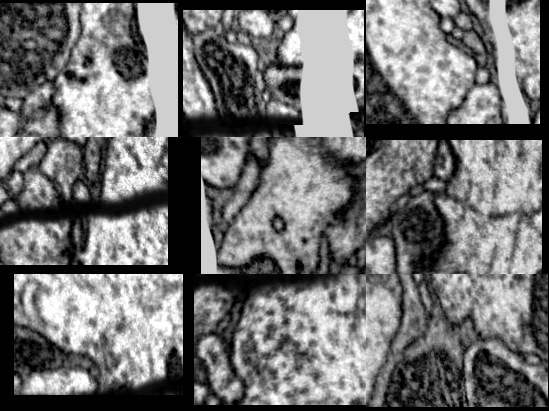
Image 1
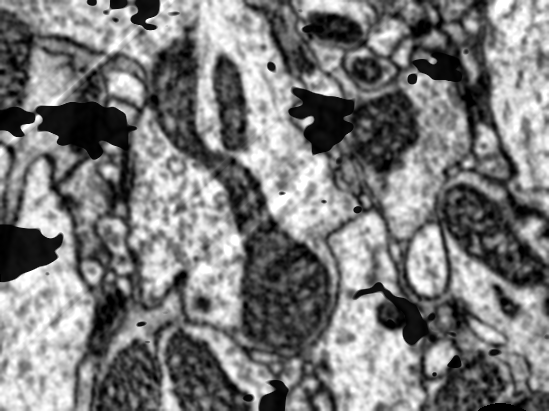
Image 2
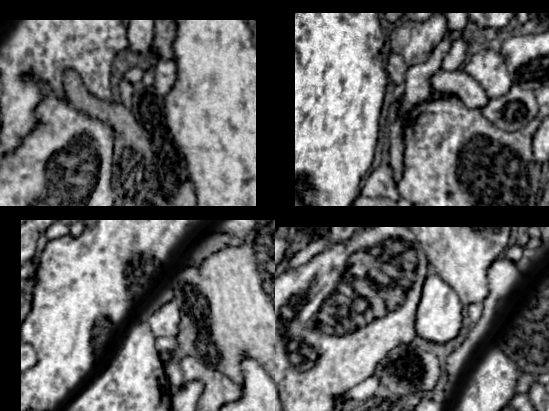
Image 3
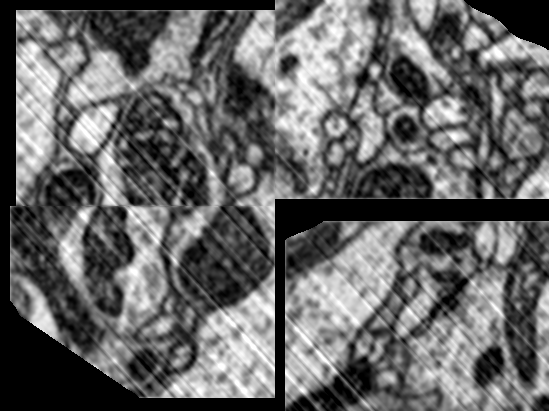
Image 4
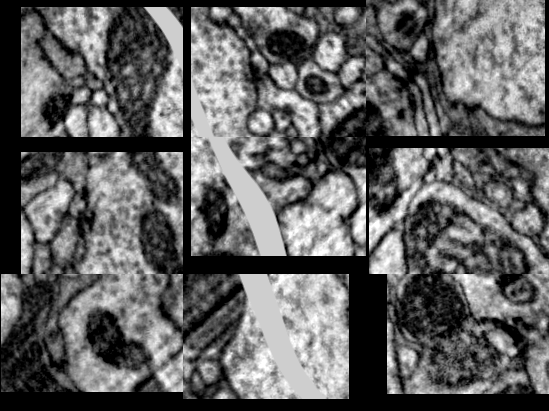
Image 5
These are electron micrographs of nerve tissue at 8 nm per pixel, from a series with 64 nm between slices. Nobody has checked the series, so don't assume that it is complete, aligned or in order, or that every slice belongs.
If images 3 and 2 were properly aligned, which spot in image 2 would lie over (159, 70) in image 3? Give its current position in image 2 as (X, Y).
(100, 264)

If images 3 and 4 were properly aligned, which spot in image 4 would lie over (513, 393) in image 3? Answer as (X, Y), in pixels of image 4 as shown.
(192, 333)

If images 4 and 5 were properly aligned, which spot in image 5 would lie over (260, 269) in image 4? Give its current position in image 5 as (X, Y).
(237, 289)

